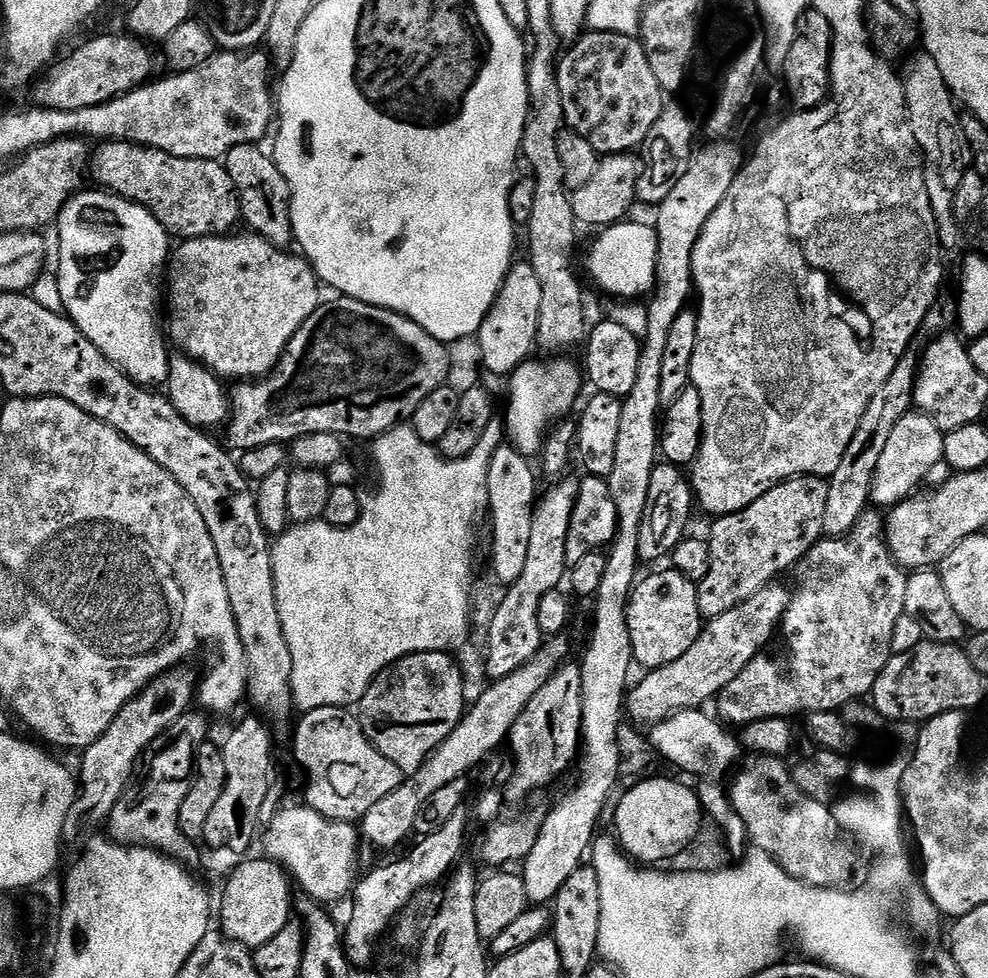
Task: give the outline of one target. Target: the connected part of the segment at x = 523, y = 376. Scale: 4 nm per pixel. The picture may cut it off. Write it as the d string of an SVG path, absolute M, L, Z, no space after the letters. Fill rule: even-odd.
M554 358L550 364L525 362L510 377L512 389L508 392L506 436L512 447L529 458L535 457L543 449L549 429L563 421L567 417L564 415L572 407L577 407L576 399L580 396L582 372L577 365L576 369L570 361L564 359L568 358Z

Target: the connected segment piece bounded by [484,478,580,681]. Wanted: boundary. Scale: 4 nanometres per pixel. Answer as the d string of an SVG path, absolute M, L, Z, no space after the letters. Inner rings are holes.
M560 478L548 493L536 501L536 510L532 513L530 530L530 550L526 553L526 567L518 582L507 585L504 597L488 624L488 661L484 668L488 671L489 681L501 680L514 670L518 670L534 654L538 654L546 637L538 630L538 605L546 594L557 591L565 583L570 565L566 558L566 534L570 530L570 518L574 514L576 499L580 493L579 483L574 479Z

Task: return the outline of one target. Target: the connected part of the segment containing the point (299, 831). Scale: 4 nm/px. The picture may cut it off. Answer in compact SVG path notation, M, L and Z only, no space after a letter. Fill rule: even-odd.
M287 806L281 807L276 817L270 824L263 829L262 832L262 844L264 840L264 852L263 855L269 860L275 860L281 868L287 870L290 873L291 879L295 881L297 885L301 884L305 888L307 895L311 899L317 902L328 902L324 900L340 900L349 895L353 891L354 881L357 879L358 871L356 872L356 836L358 840L358 828L355 823L346 820L327 820L322 814L318 814L314 809L307 806L299 806L300 808L287 808Z

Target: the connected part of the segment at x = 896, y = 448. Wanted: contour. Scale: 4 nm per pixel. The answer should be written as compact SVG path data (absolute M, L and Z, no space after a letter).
M922 411L907 412L898 418L898 426L886 438L882 458L878 461L878 470L874 470L871 503L880 510L890 510L896 504L901 504L921 487L920 484L939 464L946 460L944 437L946 433Z

